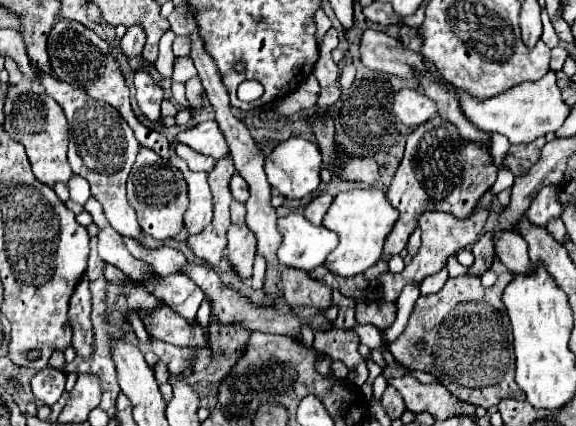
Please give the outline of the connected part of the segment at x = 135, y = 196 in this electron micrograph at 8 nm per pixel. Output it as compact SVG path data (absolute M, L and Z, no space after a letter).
M140 148L128 178L128 202L136 210L138 222L146 234L158 240L168 240L174 238L184 226L188 186L178 168L170 166L164 158L160 158L150 148Z

